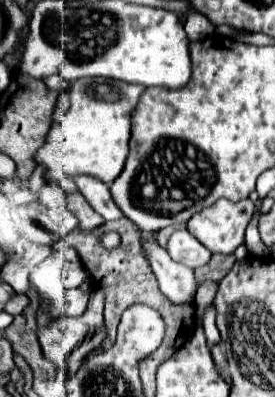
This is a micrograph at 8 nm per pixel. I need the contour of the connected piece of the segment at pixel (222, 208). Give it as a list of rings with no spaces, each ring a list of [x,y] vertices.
[[[218,199],[214,205],[194,213],[188,221],[188,231],[212,253],[234,253],[238,245],[244,245],[244,231],[246,225],[250,223],[254,215],[254,201],[242,199],[242,201],[228,201],[228,199]]]

